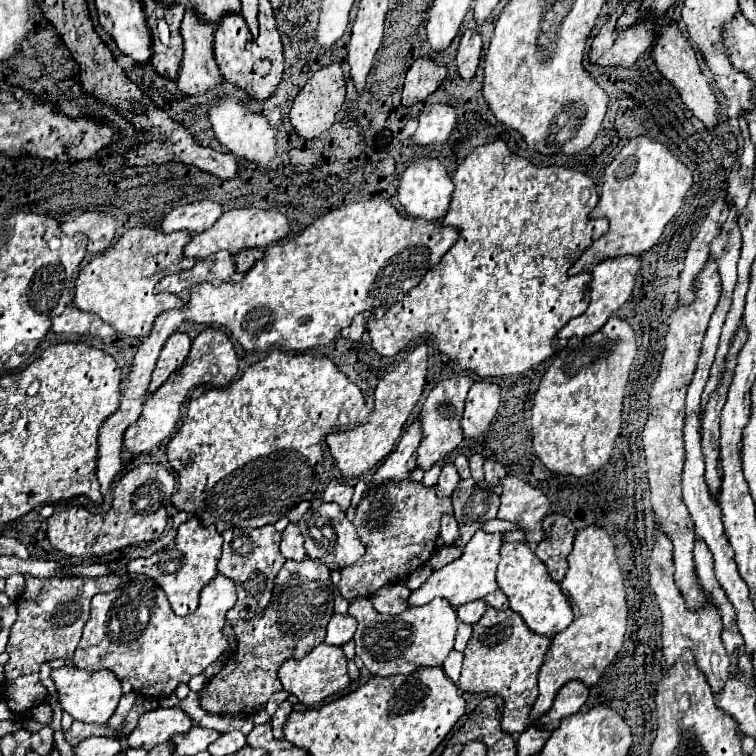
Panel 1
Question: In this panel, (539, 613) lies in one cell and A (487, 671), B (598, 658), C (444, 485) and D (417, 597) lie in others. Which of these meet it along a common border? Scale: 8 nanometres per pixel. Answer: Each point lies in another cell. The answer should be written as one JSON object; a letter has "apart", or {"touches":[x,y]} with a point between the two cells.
{"A":{"touches":[526,624]},"B":{"touches":[570,606]},"C":"apart","D":{"touches":[497,565]}}

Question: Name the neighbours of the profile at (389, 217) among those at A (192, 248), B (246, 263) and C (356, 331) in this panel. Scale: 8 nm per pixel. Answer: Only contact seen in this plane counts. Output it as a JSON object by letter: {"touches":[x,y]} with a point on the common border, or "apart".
{"A":{"touches":[277,241]},"B":{"touches":[248,269]},"C":{"touches":[353,318]}}

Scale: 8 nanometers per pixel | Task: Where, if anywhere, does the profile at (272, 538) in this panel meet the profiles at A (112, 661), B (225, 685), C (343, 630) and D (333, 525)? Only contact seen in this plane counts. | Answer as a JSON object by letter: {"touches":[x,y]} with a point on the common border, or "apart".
{"A":{"touches":[235,591]},"B":{"touches":[268,601]},"C":"apart","D":"apart"}

